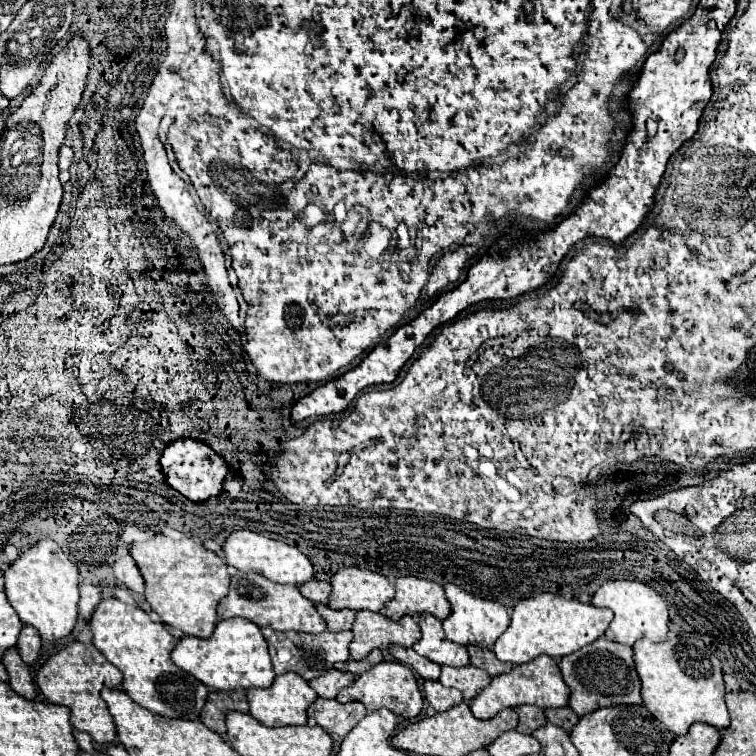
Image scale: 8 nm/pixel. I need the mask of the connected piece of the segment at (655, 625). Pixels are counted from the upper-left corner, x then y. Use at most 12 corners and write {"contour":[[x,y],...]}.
{"contour":[[609,580],[591,604],[613,610],[621,644],[667,638],[667,604],[639,580]]}

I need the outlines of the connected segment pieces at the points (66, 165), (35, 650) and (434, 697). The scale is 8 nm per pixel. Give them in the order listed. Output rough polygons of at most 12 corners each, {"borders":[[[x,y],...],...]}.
{"borders":[[[63,145],[59,151],[58,168],[68,171],[73,161],[73,151]],[[23,626],[15,648],[25,664],[39,656],[37,628]],[[427,680],[425,698],[437,712],[463,702],[457,688]]]}

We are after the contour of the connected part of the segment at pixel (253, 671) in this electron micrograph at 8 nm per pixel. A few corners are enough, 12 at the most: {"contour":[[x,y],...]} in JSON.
{"contour":[[221,620],[183,636],[171,660],[213,690],[267,688],[261,628]]}

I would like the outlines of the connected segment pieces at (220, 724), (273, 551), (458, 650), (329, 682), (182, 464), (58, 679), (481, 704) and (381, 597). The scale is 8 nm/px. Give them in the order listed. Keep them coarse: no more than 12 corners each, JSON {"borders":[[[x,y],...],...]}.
{"borders":[[[209,692],[199,720],[225,732],[229,710],[249,712],[245,692]],[[235,530],[225,562],[297,586],[313,566],[297,546]],[[421,614],[421,656],[457,668],[469,664],[467,648],[447,640],[435,616]],[[329,670],[313,678],[311,688],[323,698],[335,698],[353,682],[347,670]],[[179,438],[159,464],[185,498],[219,496],[229,464],[207,442]],[[71,642],[37,672],[45,700],[97,744],[117,740],[99,692],[121,672],[93,644]],[[539,656],[493,676],[469,702],[475,718],[503,708],[567,706],[557,660]],[[361,566],[331,576],[329,608],[381,612],[393,584]]]}

